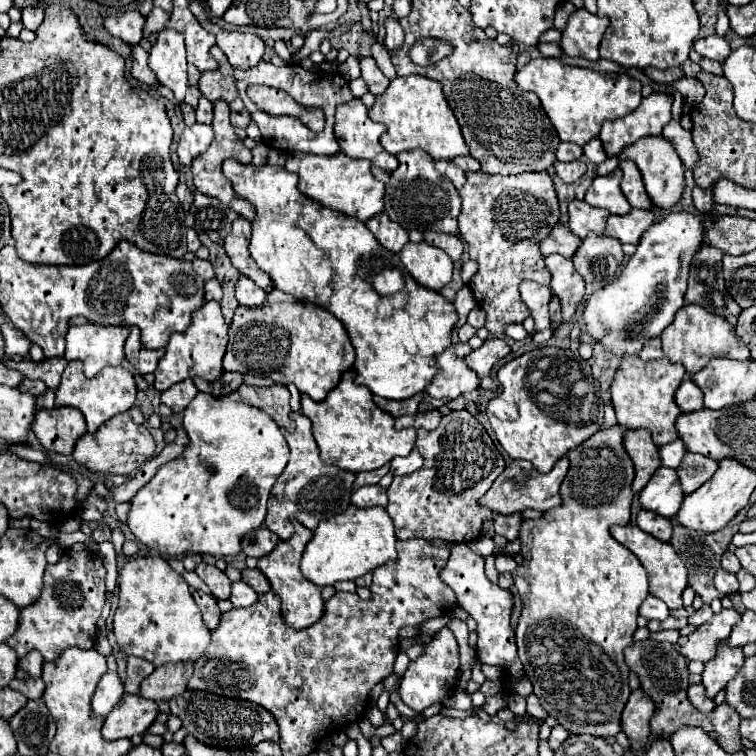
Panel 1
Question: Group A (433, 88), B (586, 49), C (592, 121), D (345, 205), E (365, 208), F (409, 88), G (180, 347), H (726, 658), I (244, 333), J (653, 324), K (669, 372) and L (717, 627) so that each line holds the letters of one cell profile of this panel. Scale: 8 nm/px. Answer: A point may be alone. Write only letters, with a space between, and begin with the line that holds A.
A F
B
C
D E
G
H
I
J
K
L

